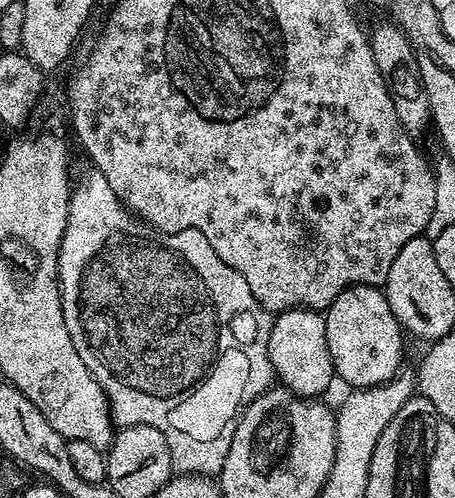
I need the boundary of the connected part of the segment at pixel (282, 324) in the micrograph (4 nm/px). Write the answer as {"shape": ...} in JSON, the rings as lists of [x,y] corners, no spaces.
{"shape":[[[304,308],[280,311],[274,317],[271,336],[269,337],[269,363],[273,366],[276,381],[286,387],[293,394],[301,398],[316,399],[335,382],[333,373],[333,361],[331,352],[327,348],[327,336],[325,335],[325,319],[318,311]]]}

